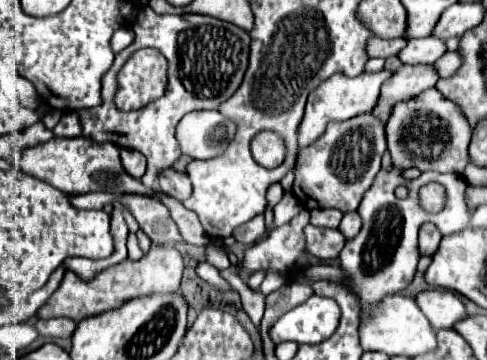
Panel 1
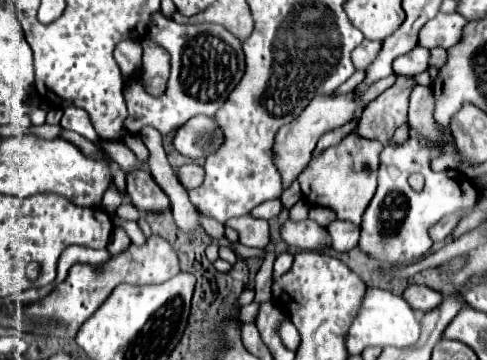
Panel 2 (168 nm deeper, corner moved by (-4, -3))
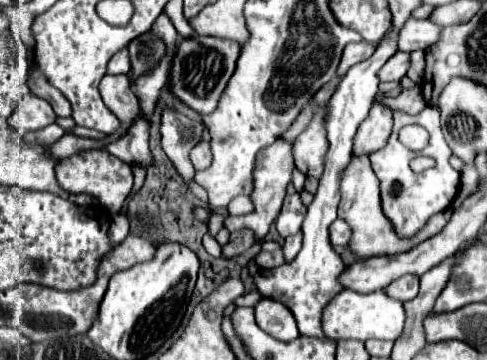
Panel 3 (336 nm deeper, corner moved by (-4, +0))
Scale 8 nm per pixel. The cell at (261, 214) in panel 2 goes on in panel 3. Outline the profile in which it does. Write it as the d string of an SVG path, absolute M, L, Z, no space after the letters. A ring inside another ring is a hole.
M236 196L230 200L228 204L228 214L230 216L240 216L240 214L248 214L252 210L252 202L248 196Z

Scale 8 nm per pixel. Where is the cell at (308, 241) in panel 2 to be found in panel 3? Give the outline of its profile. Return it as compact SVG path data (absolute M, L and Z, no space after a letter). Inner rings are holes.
M288 194L284 198L284 204L282 204L282 210L276 218L276 230L282 238L288 238L292 234L296 234L302 226L302 220L306 216L306 206L302 204L300 200L300 194Z

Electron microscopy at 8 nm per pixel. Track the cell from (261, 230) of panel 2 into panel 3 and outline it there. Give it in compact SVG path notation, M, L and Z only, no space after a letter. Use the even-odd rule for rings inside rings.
M236 230L230 236L230 242L222 246L222 258L234 258L242 252L246 252L254 244L254 234L250 230Z

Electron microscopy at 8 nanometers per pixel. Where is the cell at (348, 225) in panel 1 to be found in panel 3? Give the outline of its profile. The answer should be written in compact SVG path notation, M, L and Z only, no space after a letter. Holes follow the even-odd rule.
M340 218L334 220L332 226L330 226L330 242L332 242L332 246L346 246L348 238L350 238L348 224L342 222Z

